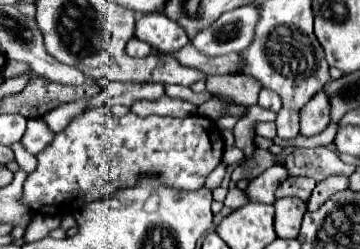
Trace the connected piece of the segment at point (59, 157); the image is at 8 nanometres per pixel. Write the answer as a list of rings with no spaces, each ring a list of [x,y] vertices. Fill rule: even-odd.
[[[100,106],[76,116],[62,132],[58,132],[48,148],[44,148],[36,158],[36,170],[24,182],[22,204],[32,212],[46,216],[66,216],[80,210],[84,204],[96,202],[110,196],[112,192],[130,188],[140,176],[150,174],[160,178],[162,184],[176,190],[198,190],[202,188],[206,176],[222,162],[224,140],[218,126],[204,116],[170,118],[170,116],[146,116],[140,118],[134,112],[124,116],[112,116],[110,106]]]

